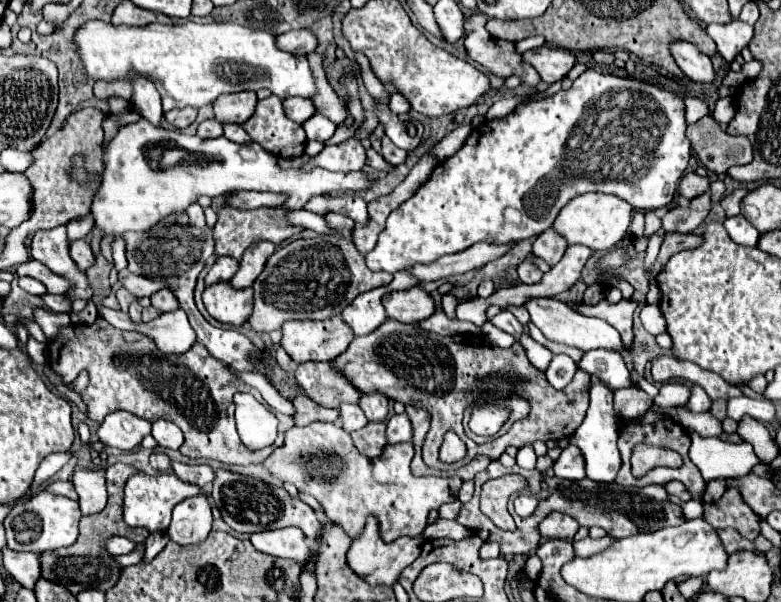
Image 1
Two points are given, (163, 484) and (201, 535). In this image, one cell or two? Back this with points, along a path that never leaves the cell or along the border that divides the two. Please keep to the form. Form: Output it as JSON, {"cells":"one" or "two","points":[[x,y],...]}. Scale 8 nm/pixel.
{"cells":"two","points":[[166,532],[168,531],[169,525],[172,521],[173,509],[186,498],[198,495],[199,493],[205,491]]}

